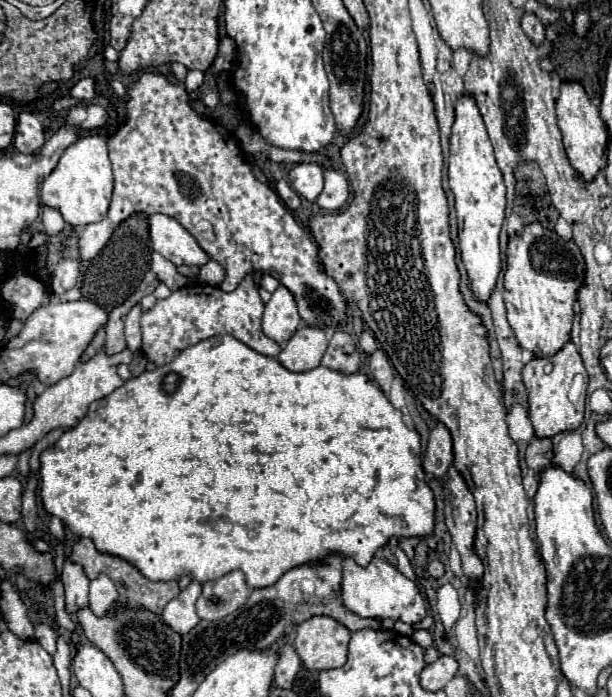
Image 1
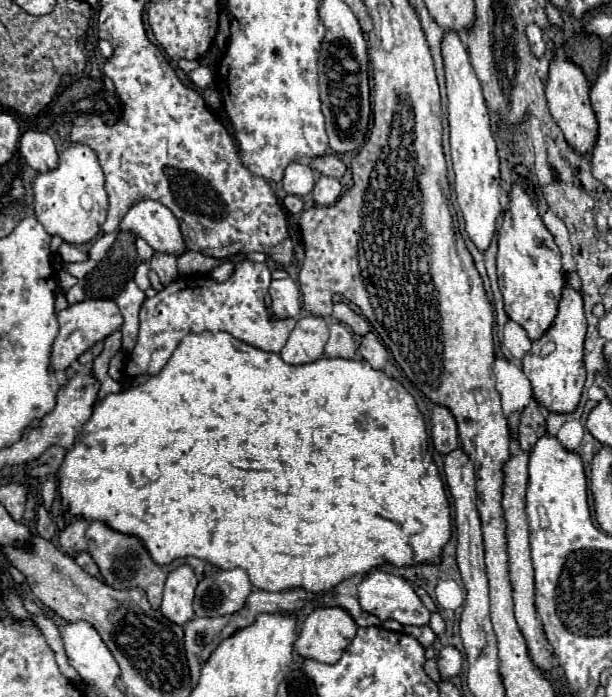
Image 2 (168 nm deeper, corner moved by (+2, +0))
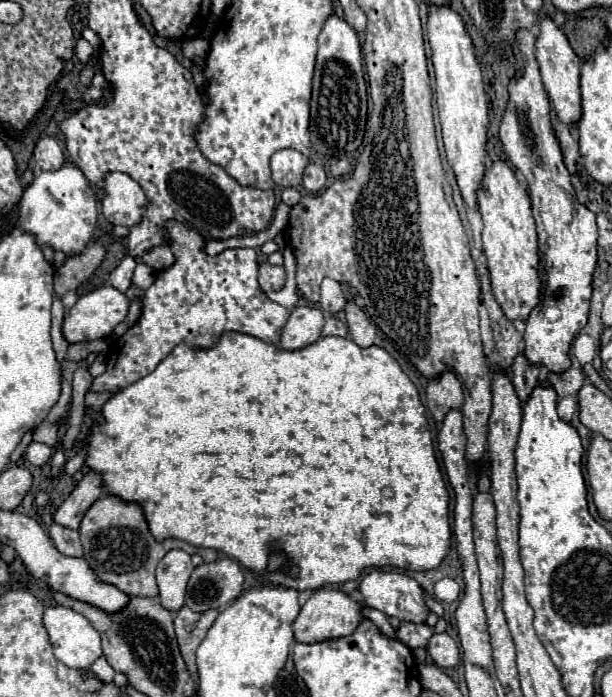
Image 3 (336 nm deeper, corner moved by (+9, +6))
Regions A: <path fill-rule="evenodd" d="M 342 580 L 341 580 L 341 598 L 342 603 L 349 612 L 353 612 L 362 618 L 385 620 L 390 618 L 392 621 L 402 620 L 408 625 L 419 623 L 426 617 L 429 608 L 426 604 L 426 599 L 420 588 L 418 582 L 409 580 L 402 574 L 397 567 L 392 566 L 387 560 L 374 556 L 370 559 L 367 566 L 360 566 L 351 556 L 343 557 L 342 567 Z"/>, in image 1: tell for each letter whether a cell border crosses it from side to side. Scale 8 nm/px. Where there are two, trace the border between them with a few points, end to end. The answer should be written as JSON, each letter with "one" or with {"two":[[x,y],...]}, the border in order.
{"A":"one"}

